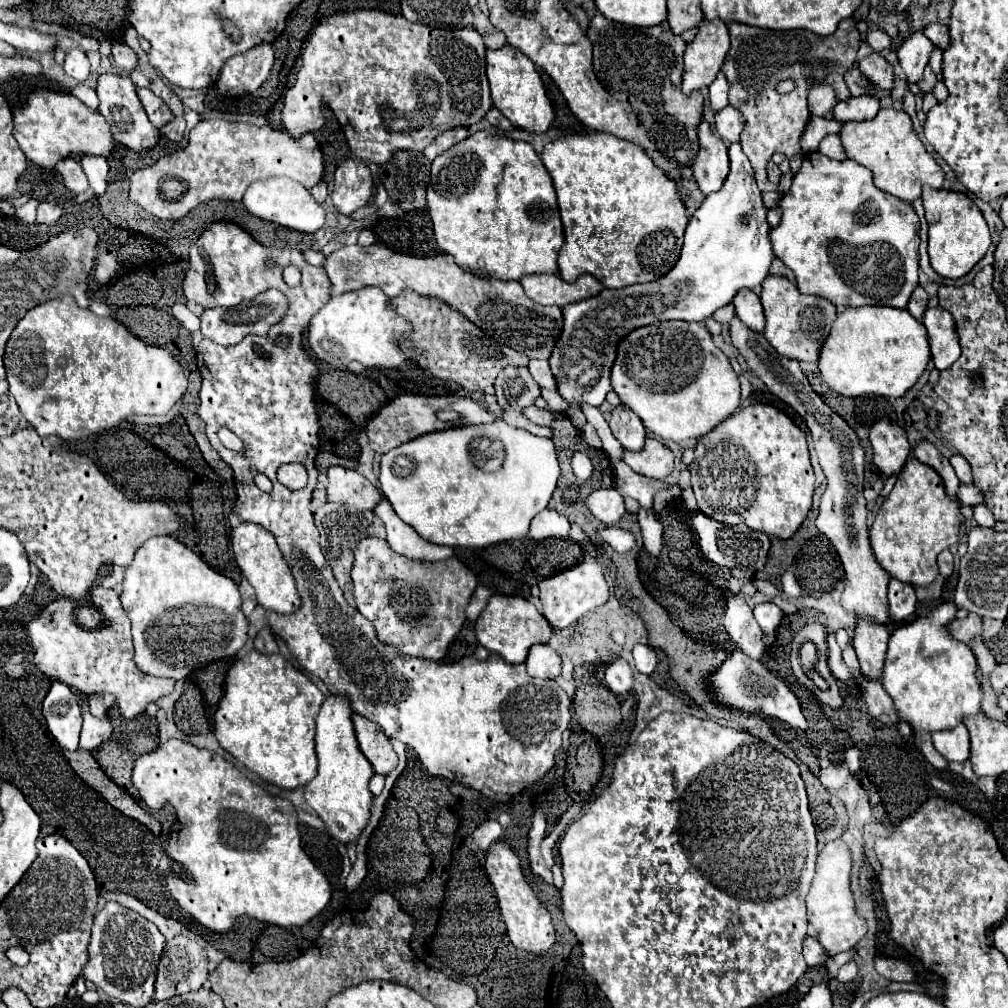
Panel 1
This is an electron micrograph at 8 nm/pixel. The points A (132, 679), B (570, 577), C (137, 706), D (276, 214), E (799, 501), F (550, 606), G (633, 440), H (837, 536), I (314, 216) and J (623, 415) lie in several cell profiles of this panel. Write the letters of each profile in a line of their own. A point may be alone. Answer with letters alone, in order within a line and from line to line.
A C
B F
D I
E
G J
H

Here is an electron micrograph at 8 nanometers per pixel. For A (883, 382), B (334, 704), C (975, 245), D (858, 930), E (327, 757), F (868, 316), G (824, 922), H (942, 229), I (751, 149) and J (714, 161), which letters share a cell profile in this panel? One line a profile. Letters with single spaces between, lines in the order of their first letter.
A F
B E
C H
D G
I
J

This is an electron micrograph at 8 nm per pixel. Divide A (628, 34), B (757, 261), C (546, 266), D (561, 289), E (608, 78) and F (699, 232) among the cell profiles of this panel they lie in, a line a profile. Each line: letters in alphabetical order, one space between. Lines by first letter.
A E
B F
C
D

